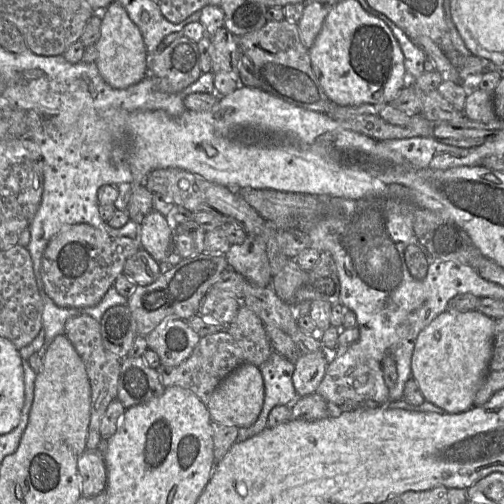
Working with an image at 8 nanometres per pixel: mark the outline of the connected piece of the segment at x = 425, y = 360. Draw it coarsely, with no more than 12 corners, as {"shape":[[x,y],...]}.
{"shape":[[446,310],[418,335],[412,378],[446,413],[474,406],[495,320]]}

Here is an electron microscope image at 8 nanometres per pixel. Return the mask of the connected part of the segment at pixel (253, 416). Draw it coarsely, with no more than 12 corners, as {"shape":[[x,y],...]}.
{"shape":[[243,364],[213,392],[213,422],[245,428],[264,403],[261,371]]}

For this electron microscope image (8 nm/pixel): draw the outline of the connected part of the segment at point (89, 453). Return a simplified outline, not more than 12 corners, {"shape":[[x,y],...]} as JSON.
{"shape":[[86,449],[77,463],[80,492],[94,497],[106,489],[105,458]]}

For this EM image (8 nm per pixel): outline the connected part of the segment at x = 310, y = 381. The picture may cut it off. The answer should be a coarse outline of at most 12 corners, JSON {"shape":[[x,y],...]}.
{"shape":[[322,351],[298,358],[293,385],[298,396],[317,391],[330,362]]}

